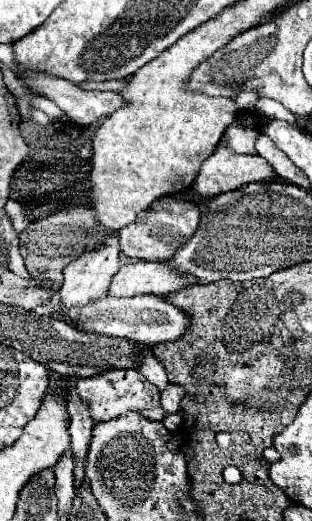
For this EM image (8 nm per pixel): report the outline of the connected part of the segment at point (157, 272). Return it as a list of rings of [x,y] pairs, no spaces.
[[[131,261],[113,275],[109,285],[111,297],[133,297],[153,293],[167,297],[173,291],[193,285],[195,279],[181,277],[163,261]]]

